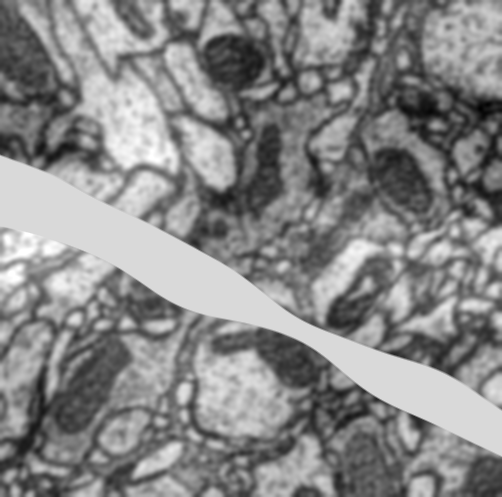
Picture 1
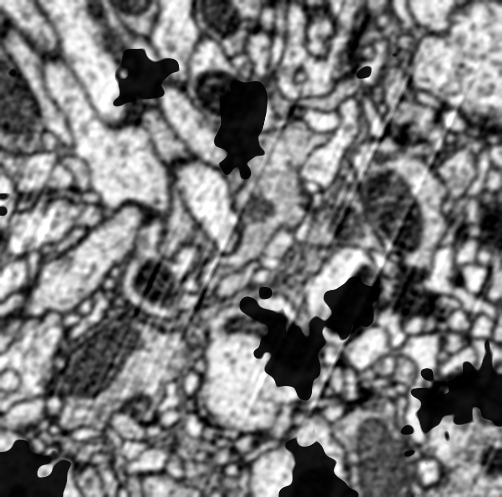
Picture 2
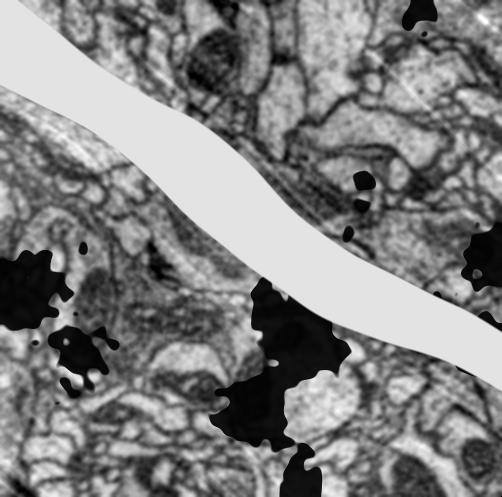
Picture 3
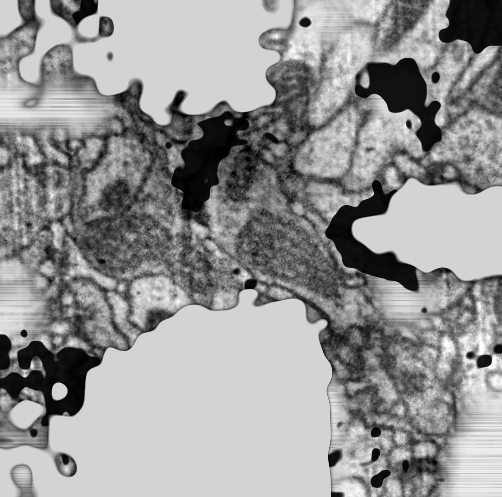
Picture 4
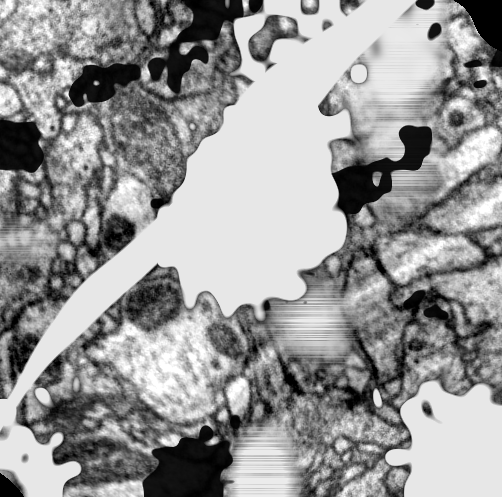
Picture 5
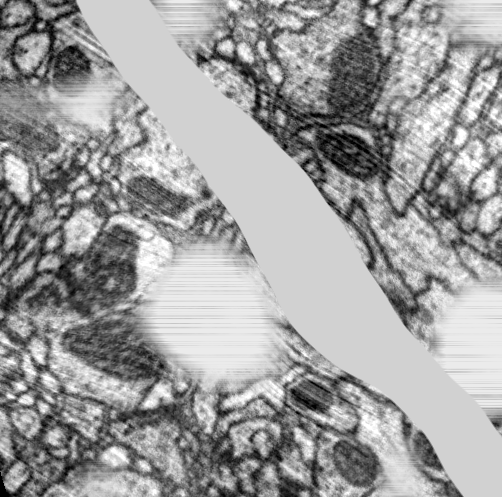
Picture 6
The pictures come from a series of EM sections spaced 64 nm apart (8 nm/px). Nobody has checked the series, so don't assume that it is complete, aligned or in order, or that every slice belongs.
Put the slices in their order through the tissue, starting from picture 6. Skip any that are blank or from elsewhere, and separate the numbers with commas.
6, 2, 1, 3, 4, 5

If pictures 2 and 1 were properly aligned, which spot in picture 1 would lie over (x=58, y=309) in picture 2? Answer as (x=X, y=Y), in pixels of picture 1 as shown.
(x=56, y=314)

